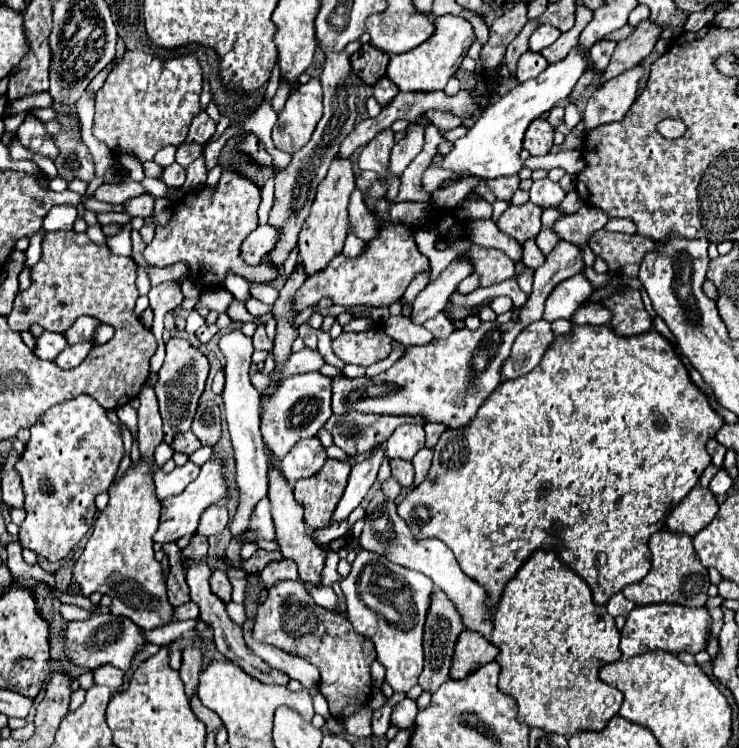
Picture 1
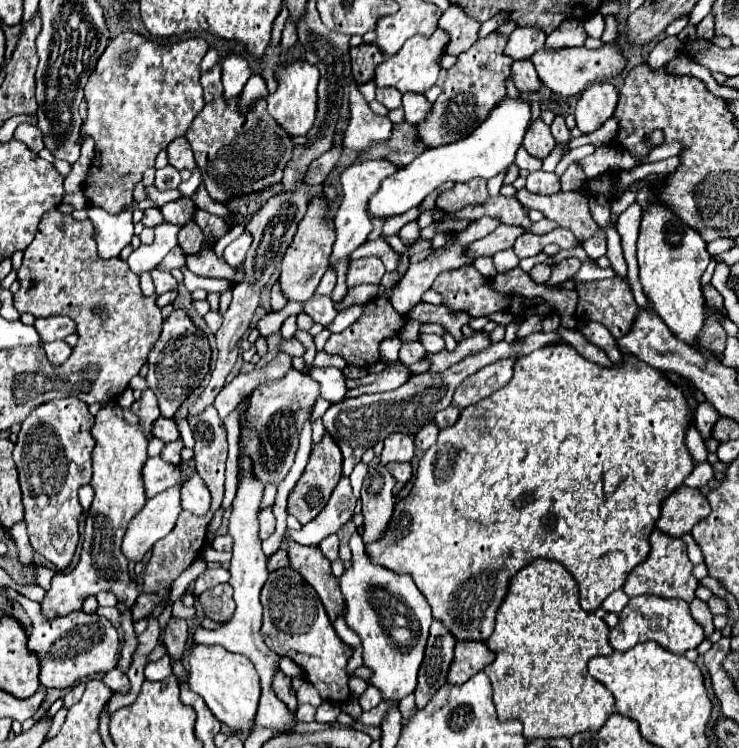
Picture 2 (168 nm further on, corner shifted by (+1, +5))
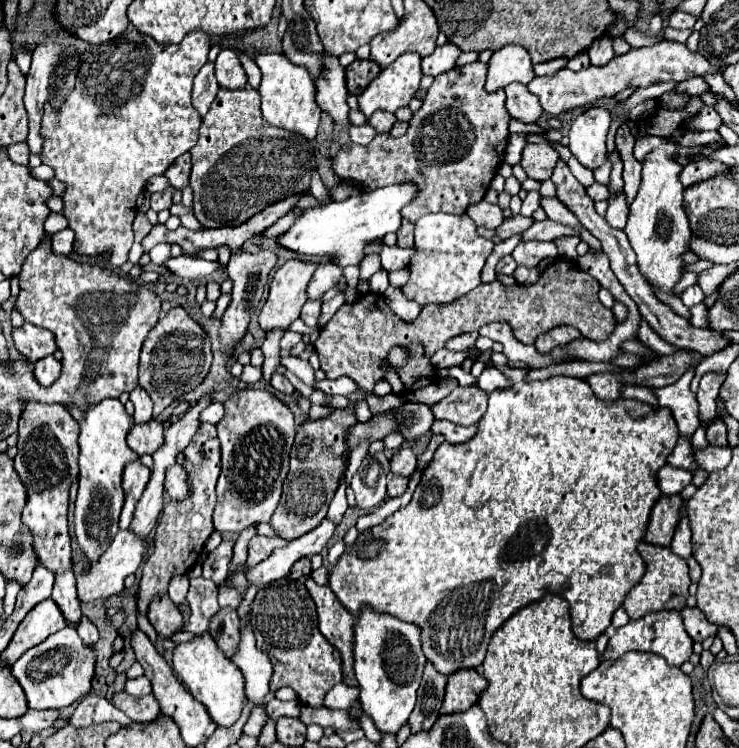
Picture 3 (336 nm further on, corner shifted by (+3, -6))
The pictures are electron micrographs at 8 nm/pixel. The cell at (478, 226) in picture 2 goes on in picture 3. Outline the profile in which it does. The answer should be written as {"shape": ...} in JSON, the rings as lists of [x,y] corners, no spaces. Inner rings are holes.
{"shape":[[[522,214],[510,216],[510,218],[504,220],[504,224],[500,224],[500,226],[496,228],[496,234],[498,234],[502,240],[506,240],[506,238],[510,238],[510,236],[516,236],[516,234],[524,232],[530,224],[534,224],[532,218],[526,218],[526,216],[522,216]]]}

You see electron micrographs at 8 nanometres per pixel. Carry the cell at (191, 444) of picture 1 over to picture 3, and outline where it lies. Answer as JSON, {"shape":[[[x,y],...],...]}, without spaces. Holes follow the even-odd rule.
{"shape":[[[150,420],[148,424],[136,424],[128,434],[128,444],[140,456],[154,454],[164,444],[162,424],[158,420]]]}

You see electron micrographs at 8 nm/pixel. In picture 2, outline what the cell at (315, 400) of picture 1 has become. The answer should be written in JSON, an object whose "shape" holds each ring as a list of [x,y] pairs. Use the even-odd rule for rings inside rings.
{"shape":[[[296,369],[286,373],[282,381],[258,385],[258,389],[250,395],[246,421],[240,423],[240,449],[254,459],[254,473],[258,473],[258,481],[264,485],[278,485],[288,475],[298,449],[298,433],[302,431],[306,415],[312,411],[318,395],[318,383]]]}

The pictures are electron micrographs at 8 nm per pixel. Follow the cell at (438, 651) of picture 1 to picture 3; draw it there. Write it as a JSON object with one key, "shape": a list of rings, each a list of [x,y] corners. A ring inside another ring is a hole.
{"shape":[[[426,662],[422,684],[418,688],[418,702],[408,720],[412,732],[422,732],[432,728],[432,724],[440,714],[444,688],[446,688],[446,676],[440,674],[432,662]]]}

